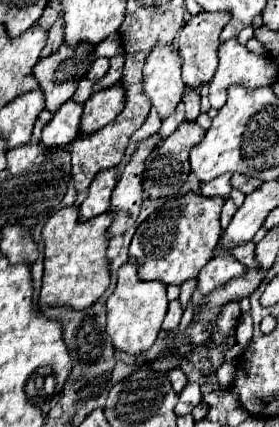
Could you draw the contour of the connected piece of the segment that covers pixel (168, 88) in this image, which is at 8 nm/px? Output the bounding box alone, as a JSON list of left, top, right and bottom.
[142,46,184,120]

